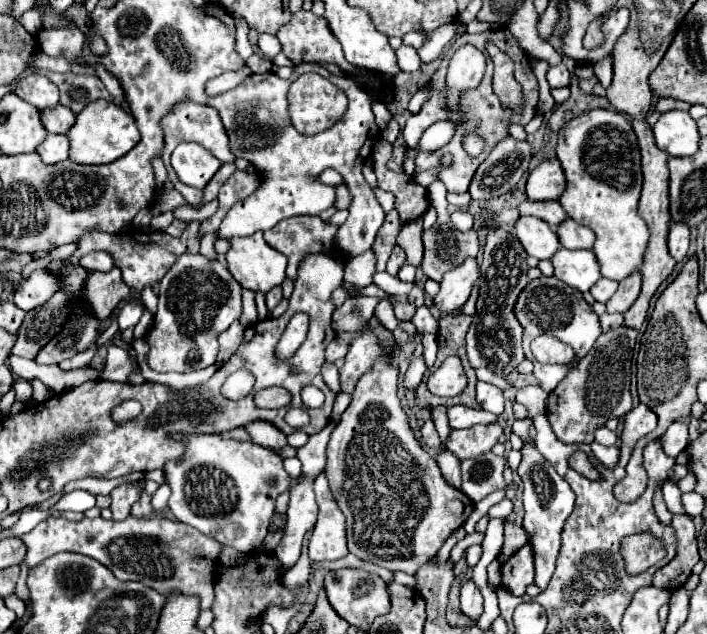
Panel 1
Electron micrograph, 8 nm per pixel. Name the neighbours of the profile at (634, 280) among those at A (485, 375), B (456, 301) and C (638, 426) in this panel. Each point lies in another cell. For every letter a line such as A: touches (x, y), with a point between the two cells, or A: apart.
A: apart
B: apart
C: apart

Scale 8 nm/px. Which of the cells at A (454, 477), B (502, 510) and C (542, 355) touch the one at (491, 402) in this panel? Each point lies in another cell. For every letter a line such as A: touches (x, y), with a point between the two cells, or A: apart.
A: apart
B: apart
C: apart

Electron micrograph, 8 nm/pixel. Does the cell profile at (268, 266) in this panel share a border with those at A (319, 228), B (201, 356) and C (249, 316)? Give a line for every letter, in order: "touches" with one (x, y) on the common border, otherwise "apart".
A: touches (278, 252)
B: touches (233, 277)
C: touches (249, 289)

